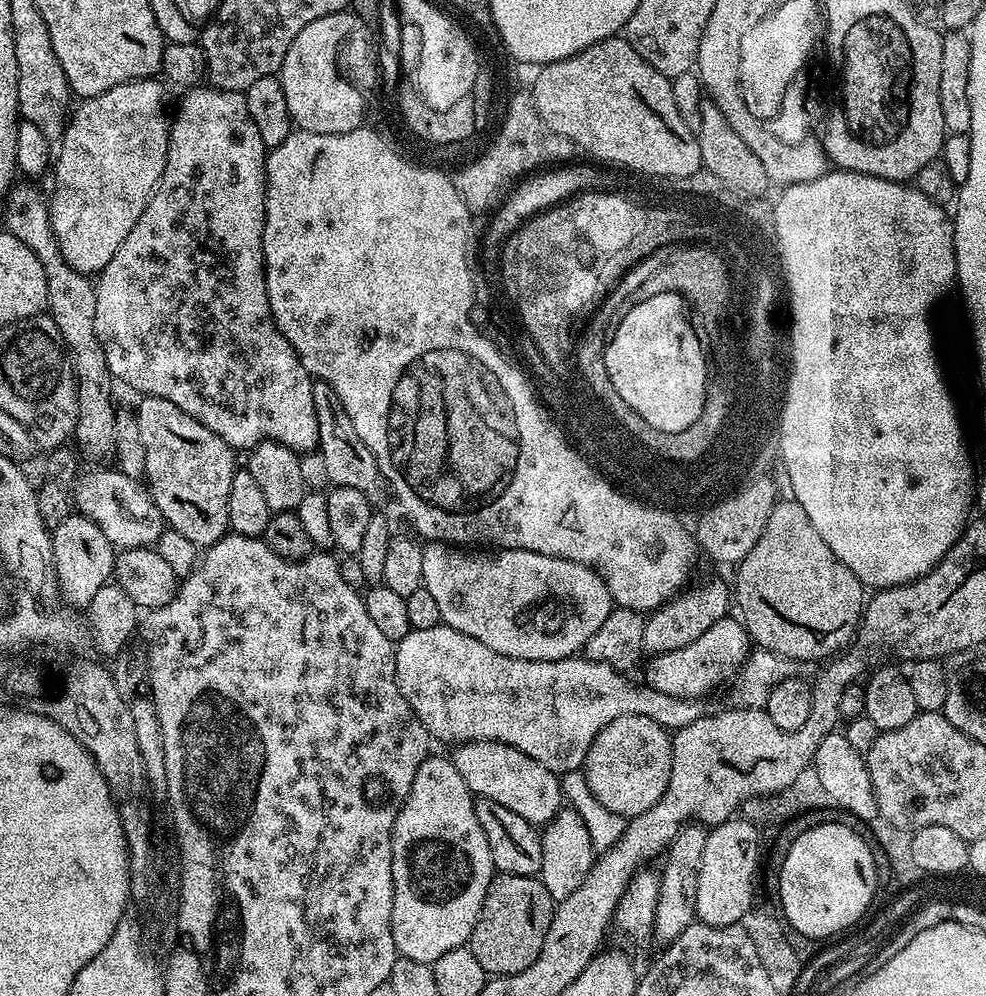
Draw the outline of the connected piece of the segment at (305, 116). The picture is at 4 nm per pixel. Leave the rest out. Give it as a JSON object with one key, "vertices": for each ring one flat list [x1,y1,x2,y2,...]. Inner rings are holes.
{"vertices":[[352,10,326,14,302,26,302,30,298,30,298,38,290,42,278,79,282,94,286,94,286,110,290,110,292,123,299,131,346,134,361,127,360,106,366,102,365,93,340,75,337,64,340,45,357,24,357,15]]}

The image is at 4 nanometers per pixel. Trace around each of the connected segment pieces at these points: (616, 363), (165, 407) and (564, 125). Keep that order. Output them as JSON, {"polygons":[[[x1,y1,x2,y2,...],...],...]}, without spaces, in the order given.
{"polygons":[[[676,291,654,294,634,304,620,316,604,350,604,369,614,390,625,404,636,404,640,416,648,416,660,428,684,428,688,420,703,414,707,358,684,306,684,296]],[[153,396,143,397,139,402,141,404,135,405,134,411,136,413,136,421,138,422,138,434,142,434,142,446,146,450,146,470,144,471,143,479,146,481,148,493,152,495,152,501,158,506,165,525,169,529,177,531,178,534,188,538,190,542,196,544,197,549,207,550,219,542,229,531,228,495,230,494,230,482,238,470,238,464,236,464,237,453,229,444,222,442,222,438,218,438,218,434,214,434,212,430,206,430,206,426,202,426,202,422,198,422,194,418,190,418,190,414,178,410,178,406,174,406,174,402,166,402,166,398,154,398]],[[614,35,609,40,598,42,570,58,562,58,543,65,537,72,540,73,537,74,536,81,531,81,530,87,535,91,536,103,540,104,536,112,540,118,540,123,549,132,558,134,575,144,581,153,589,152,596,160,605,160,608,164,617,164,620,168,629,168,633,174,639,174,643,168,646,168,646,178,689,176,701,171,700,141,697,133,690,131,686,127,686,122,682,122,682,114,678,114,678,106,674,106,674,90,671,79,662,75,658,70,654,70,654,66,650,66,650,62,646,62,646,58,642,58,642,54,638,54,638,50,634,50,634,46,630,46,627,39]]]}

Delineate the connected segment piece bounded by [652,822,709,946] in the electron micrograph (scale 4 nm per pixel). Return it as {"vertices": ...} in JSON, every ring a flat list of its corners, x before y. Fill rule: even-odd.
{"vertices":[[699,822,685,824,666,849,664,870,659,873,660,894,652,927,652,936,660,939,661,945,671,944,678,934,682,934,682,930,686,930,686,926,696,920,698,866,702,862,702,850,706,850,708,833,709,829]]}

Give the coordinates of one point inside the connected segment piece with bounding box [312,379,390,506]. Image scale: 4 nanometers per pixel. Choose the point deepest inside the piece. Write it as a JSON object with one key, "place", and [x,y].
{"place":[348,460]}

